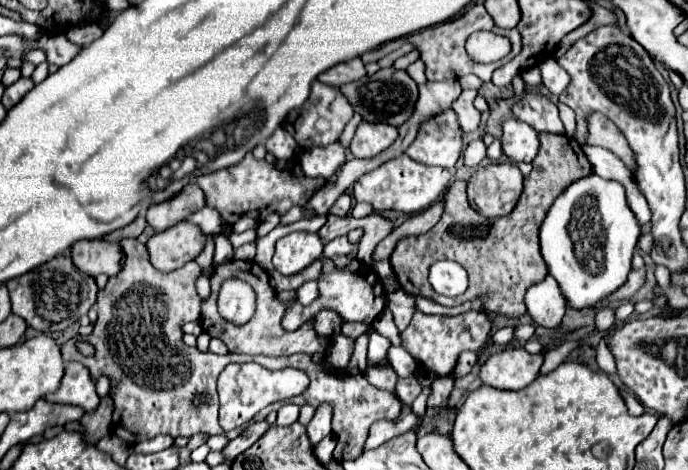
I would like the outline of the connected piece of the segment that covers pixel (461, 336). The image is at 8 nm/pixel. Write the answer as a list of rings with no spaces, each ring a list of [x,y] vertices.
[[[415,312],[411,324],[407,330],[401,332],[403,348],[415,358],[417,370],[421,374],[437,374],[437,376],[449,376],[455,370],[457,358],[463,350],[481,350],[491,334],[491,322],[483,312],[467,312],[461,316],[427,316],[421,312]]]

